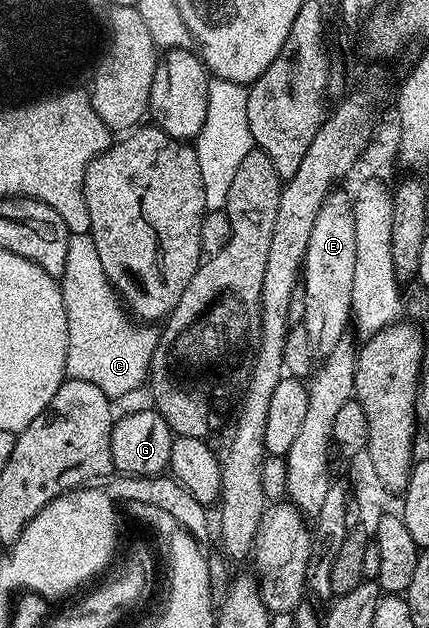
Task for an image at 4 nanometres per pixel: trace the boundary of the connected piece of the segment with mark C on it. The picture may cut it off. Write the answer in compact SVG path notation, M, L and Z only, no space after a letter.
M90 234L72 235L69 241L69 253L65 257L65 273L61 280L63 289L63 308L67 314L69 325L69 349L67 350L67 375L73 379L89 381L89 385L97 385L108 397L127 395L139 386L146 384L151 369L153 349L159 340L159 331L151 325L139 325L129 318L124 304L115 294L115 288L105 277L105 269L101 269L101 257L97 253L95 243Z

